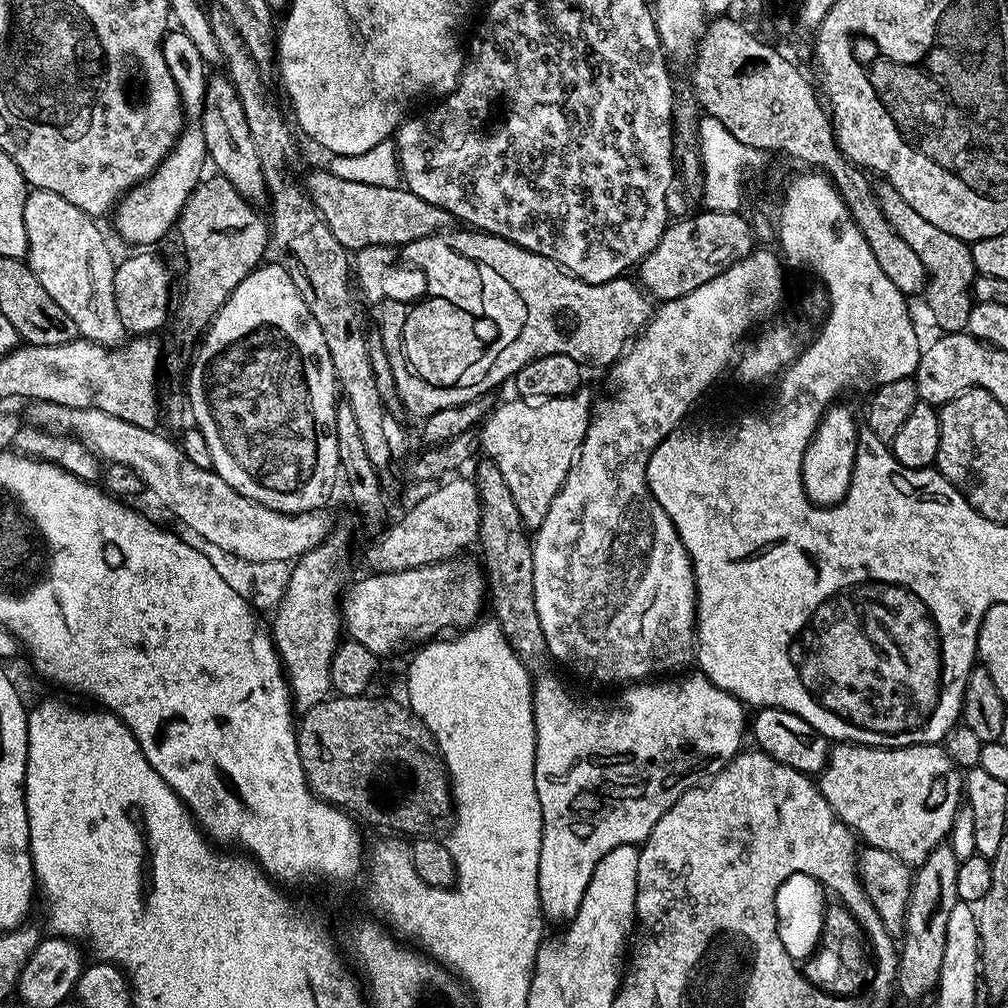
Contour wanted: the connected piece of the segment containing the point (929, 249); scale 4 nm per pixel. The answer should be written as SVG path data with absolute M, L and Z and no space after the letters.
M887 182L875 185L878 198L890 226L894 226L897 234L909 243L910 248L922 258L925 268L930 275L926 285L926 297L928 296L928 308L936 319L941 333L962 332L968 327L968 315L974 303L972 295L972 282L978 273L974 266L972 250L967 240L954 238L954 234L946 234L946 230L938 230L938 226L930 226L898 190Z

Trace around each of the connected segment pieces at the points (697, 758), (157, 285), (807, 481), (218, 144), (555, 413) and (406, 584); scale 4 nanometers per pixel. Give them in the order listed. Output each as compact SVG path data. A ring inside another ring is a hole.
M695 674L696 676L680 676L675 678L660 678L657 684L653 682L638 682L633 686L628 686L623 689L624 692L616 701L611 704L608 700L579 700L576 696L571 696L566 689L560 685L560 680L556 676L540 676L535 677L532 686L532 705L534 706L534 726L536 727L536 761L534 762L534 786L538 790L538 802L542 806L542 850L540 851L540 861L538 862L538 898L540 899L540 911L545 921L551 922L552 920L559 926L567 925L578 914L578 906L582 906L582 894L586 894L586 886L590 886L590 878L594 874L594 870L598 866L598 862L602 862L602 858L606 858L606 854L610 854L610 850L614 850L618 846L626 846L627 844L635 844L637 846L644 843L647 840L650 830L654 830L654 826L658 822L658 818L662 818L662 814L666 814L666 810L670 810L670 806L674 806L674 802L678 802L678 798L683 792L689 792L692 788L697 787L701 782L707 781L713 776L717 776L718 773L723 772L725 766L728 765L728 761L733 756L737 755L741 751L744 736L746 740L746 716L744 720L744 711L746 711L745 705L736 697L732 696L726 690L722 690L718 686L714 686L714 682L710 682L705 678L703 674Z
M140 250L137 256L128 256L123 261L122 259L116 265L116 273L114 274L114 302L118 306L118 318L122 318L122 326L124 327L125 333L128 334L156 334L156 331L159 330L160 327L163 326L164 323L169 323L170 320L170 309L174 304L174 288L172 292L172 276L168 273L168 268L163 264L162 261L159 260L156 256L151 256L151 251L148 250Z
M840 402L829 405L803 456L803 486L809 501L820 507L831 507L844 499L852 481L858 440L858 427L849 408Z
M213 73L208 80L204 94L203 140L206 142L209 161L216 166L215 171L227 178L232 186L248 202L254 206L267 201L265 175L262 174L262 164L258 150L255 149L254 138L251 137L250 126L247 125L246 114L242 109L241 99L227 78L227 75Z
M581 390L568 396L540 398L535 402L528 398L515 399L505 404L497 403L484 417L478 428L480 447L483 455L494 461L498 470L502 470L502 478L506 478L506 486L510 486L510 498L514 498L514 503L518 505L518 514L522 514L525 529L535 530L546 522L550 502L554 502L558 490L562 490L562 482L566 482L566 474L570 474L576 455L580 453L588 424L592 421L594 396L587 390Z
M453 558L450 560L440 560L437 564L427 564L426 566L418 566L410 570L398 570L397 572L381 572L368 574L372 576L364 576L357 584L349 583L346 591L342 596L342 628L345 633L354 642L362 642L362 646L366 646L366 650L373 652L377 658L385 658L391 652L396 652L399 648L404 648L407 644L423 645L425 642L431 642L437 638L443 637L445 634L451 633L453 630L463 630L472 627L481 619L480 607L486 604L486 576L482 571L481 565L476 564L472 560L464 560L465 558Z

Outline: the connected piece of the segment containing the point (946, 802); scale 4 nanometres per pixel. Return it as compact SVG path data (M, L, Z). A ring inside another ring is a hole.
M840 742L829 751L828 765L824 767L823 772L818 776L818 787L826 802L834 810L834 814L846 827L851 828L857 837L867 847L886 850L894 854L903 864L909 866L919 866L923 864L925 858L929 856L935 848L941 847L949 839L952 824L956 821L956 813L962 807L962 793L964 791L964 777L961 769L957 768L956 763L948 757L940 744L915 744L905 748L870 748L867 744L849 744Z

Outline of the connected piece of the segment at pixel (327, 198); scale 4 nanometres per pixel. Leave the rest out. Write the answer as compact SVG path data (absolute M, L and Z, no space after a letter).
M327 167L316 168L306 179L308 196L314 206L322 214L326 226L330 226L330 234L342 242L342 246L349 250L359 250L366 247L380 245L403 246L414 242L418 238L433 236L436 232L451 229L454 217L446 210L426 202L426 198L418 198L418 194L408 191L403 186L391 188L390 186L367 185L364 182L350 182L329 171Z

